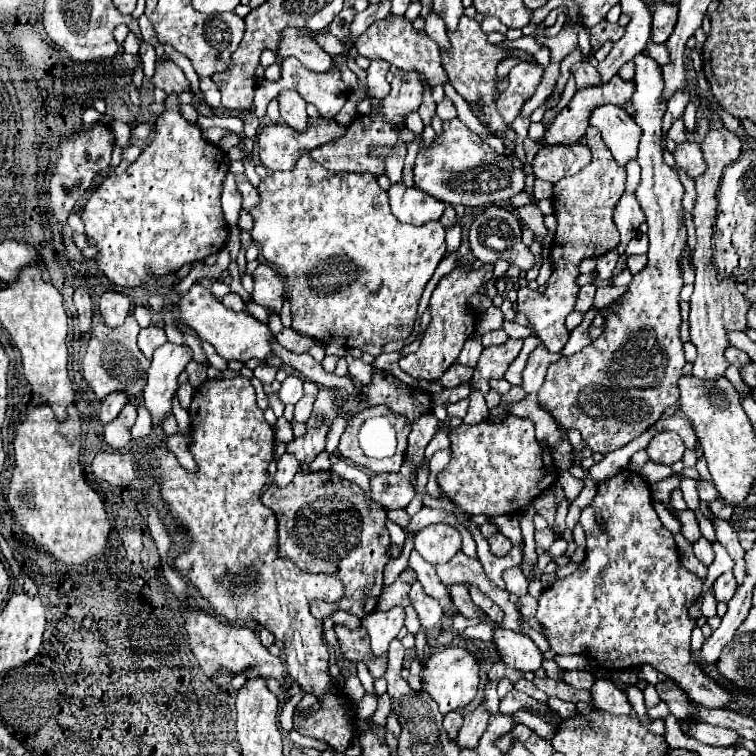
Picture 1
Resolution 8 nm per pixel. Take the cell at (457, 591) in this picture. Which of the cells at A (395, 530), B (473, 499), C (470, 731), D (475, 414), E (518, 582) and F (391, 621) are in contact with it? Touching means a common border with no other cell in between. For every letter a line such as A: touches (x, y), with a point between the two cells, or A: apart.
A: apart
B: apart
C: apart
D: apart
E: apart
F: apart

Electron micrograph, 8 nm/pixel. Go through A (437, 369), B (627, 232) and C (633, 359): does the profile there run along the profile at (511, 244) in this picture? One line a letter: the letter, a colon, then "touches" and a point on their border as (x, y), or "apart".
A: touches (486, 263)
B: apart
C: apart

